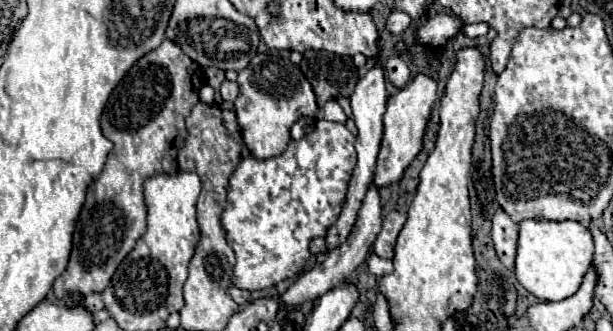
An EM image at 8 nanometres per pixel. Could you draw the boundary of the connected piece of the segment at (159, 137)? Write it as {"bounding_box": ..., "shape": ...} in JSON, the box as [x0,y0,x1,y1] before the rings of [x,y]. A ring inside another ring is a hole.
{"bounding_box":[53,39,205,299],"shape":[[[165,39],[157,49],[141,57],[129,73],[121,79],[121,83],[111,93],[107,107],[101,117],[101,129],[107,139],[113,141],[113,151],[109,153],[109,159],[99,175],[99,179],[89,187],[87,201],[83,205],[83,211],[79,215],[75,233],[73,233],[73,249],[69,257],[69,265],[53,283],[53,295],[57,299],[65,299],[71,293],[87,295],[87,293],[101,293],[119,263],[129,255],[129,251],[135,247],[137,239],[145,233],[145,217],[147,207],[143,201],[143,181],[157,175],[157,173],[171,173],[177,161],[177,151],[185,145],[187,129],[185,119],[195,103],[199,103],[199,89],[205,85],[203,67],[199,67],[189,55],[181,51],[177,43],[171,39]]]}

